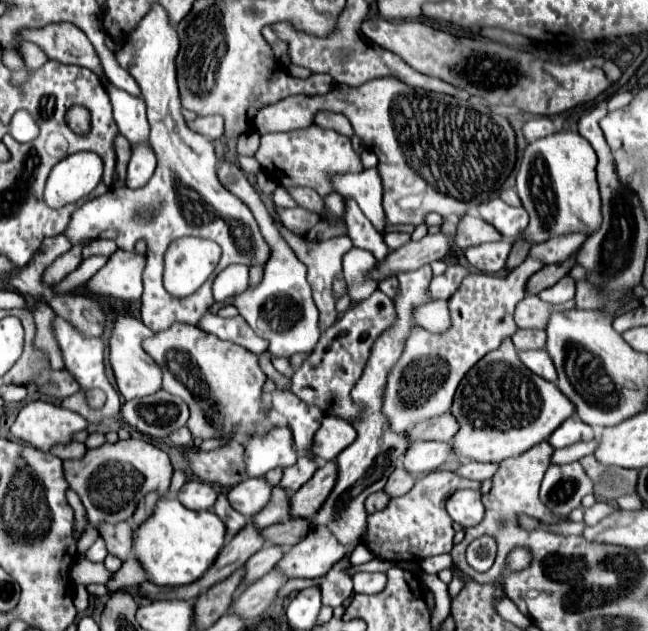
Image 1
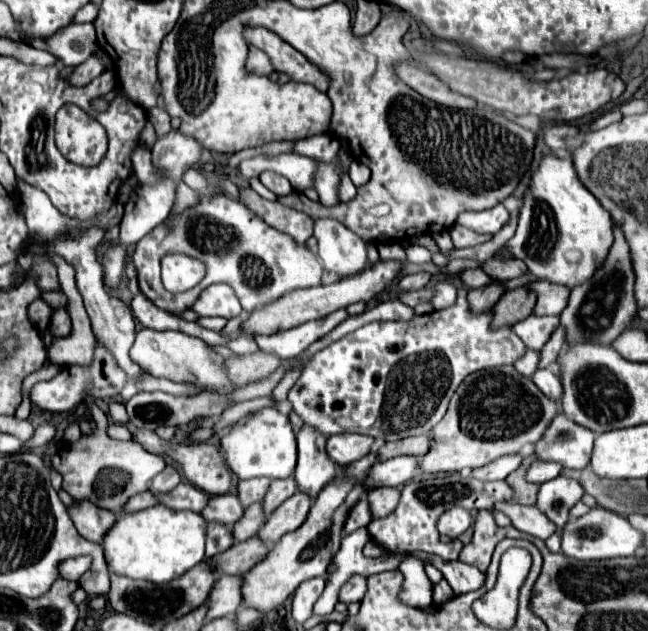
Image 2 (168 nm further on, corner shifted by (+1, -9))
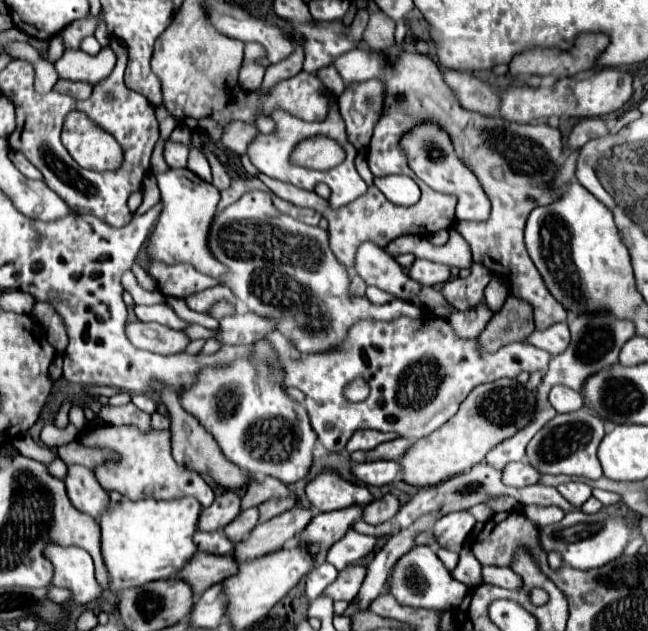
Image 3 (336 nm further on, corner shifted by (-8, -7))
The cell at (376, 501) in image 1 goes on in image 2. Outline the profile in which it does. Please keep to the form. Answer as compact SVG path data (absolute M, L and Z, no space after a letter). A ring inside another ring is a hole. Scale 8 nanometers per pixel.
M366 500L358 502L358 506L354 506L346 518L346 524L344 524L344 534L350 534L362 526L368 526L372 520L372 514L370 514L370 506Z

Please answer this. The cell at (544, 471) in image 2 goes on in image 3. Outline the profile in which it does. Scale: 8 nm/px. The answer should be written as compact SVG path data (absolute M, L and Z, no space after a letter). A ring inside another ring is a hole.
M511 462L503 470L503 482L509 486L515 486L515 488L537 484L541 480L541 476L543 474L537 468L531 468L531 464L527 464L527 462Z

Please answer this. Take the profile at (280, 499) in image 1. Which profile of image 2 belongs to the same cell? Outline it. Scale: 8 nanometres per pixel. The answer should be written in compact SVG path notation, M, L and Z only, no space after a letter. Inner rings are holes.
M260 502L250 504L250 506L246 508L244 516L232 526L232 536L234 536L234 540L236 540L236 542L242 542L242 540L248 540L248 538L256 536L264 522L266 522L266 516L262 514L262 504L260 504Z

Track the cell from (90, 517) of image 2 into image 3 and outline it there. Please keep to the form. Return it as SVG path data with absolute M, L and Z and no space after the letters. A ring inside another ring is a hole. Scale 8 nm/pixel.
M69 466L63 482L67 486L71 504L83 514L89 514L97 520L111 506L107 490L101 488L95 474L85 466Z

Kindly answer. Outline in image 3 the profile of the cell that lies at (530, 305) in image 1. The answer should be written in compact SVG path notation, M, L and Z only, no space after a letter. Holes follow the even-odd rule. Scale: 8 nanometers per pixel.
M557 322L545 330L535 330L527 338L527 342L555 356L555 354L561 354L569 346L569 328L565 322Z

